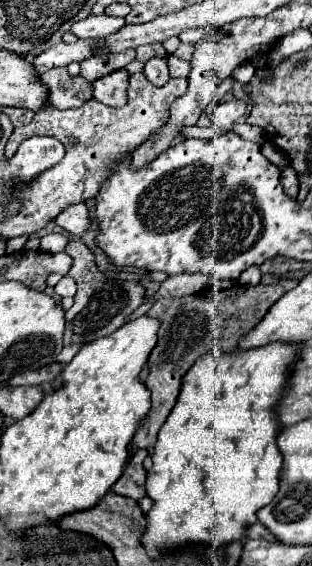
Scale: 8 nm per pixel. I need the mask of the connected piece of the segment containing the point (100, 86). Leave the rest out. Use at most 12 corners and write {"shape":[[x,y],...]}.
{"shape":[[126,70],[92,82],[92,98],[108,106],[124,106]]}

